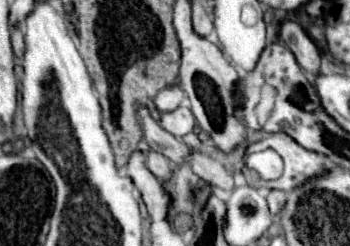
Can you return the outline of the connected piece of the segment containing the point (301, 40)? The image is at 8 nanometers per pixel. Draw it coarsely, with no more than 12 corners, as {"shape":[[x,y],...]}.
{"shape":[[292,19],[280,23],[280,39],[302,69],[318,75],[318,47]]}

